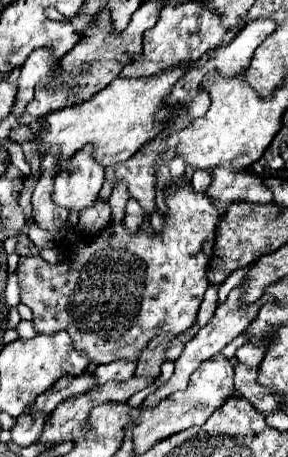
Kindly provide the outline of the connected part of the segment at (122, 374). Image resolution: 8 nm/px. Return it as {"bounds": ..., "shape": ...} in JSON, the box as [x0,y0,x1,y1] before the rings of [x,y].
{"bounds":[95,360,137,384],"shape":[[[117,360],[109,364],[101,364],[95,370],[95,376],[99,378],[99,384],[105,384],[107,380],[129,380],[135,374],[137,360]]]}

